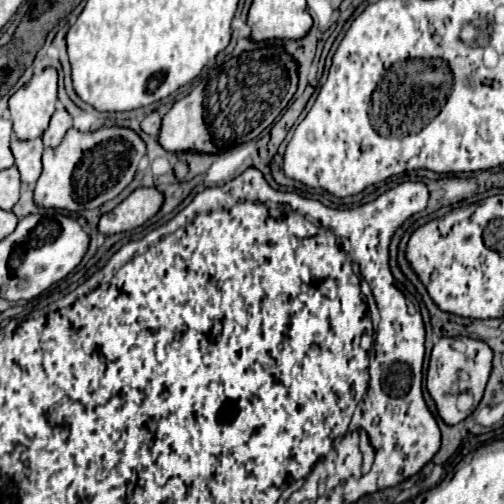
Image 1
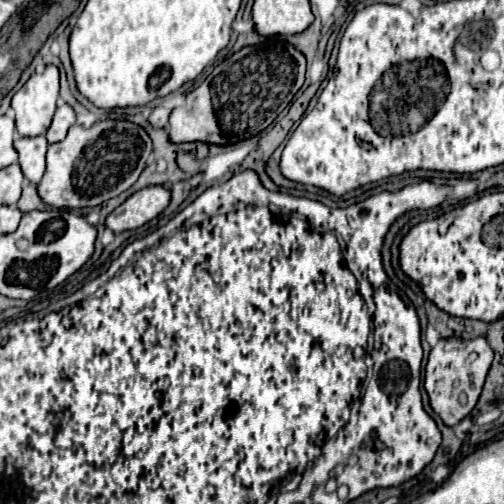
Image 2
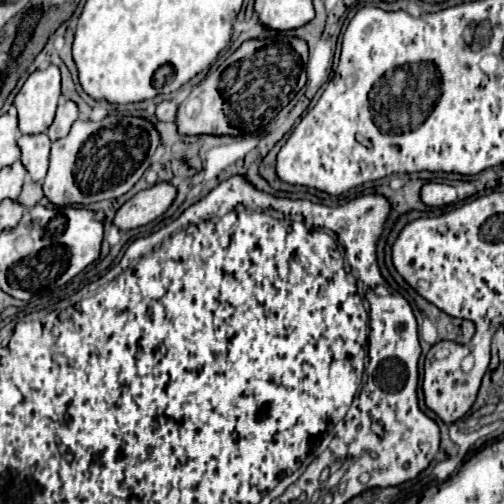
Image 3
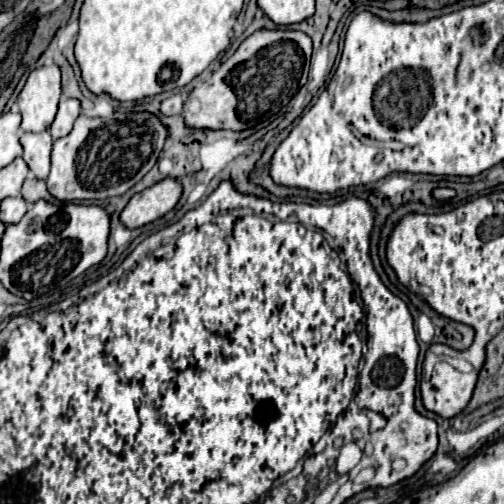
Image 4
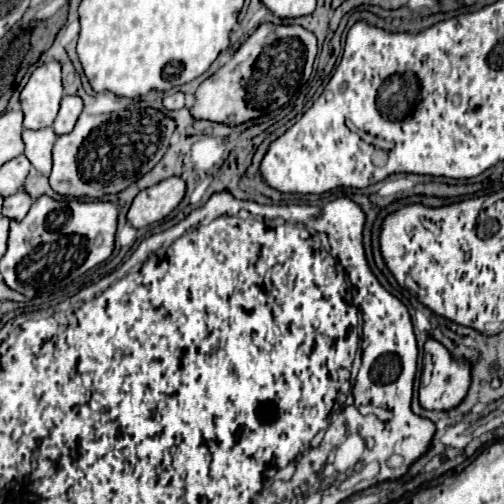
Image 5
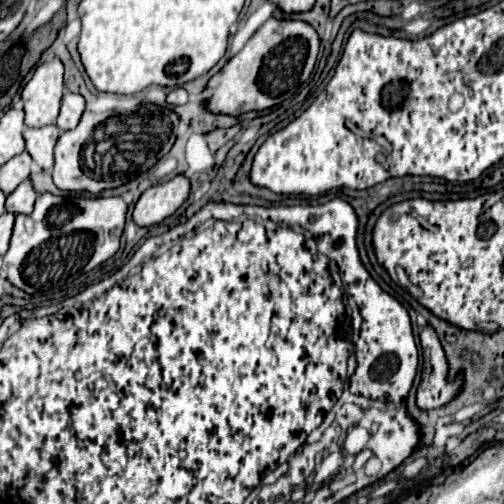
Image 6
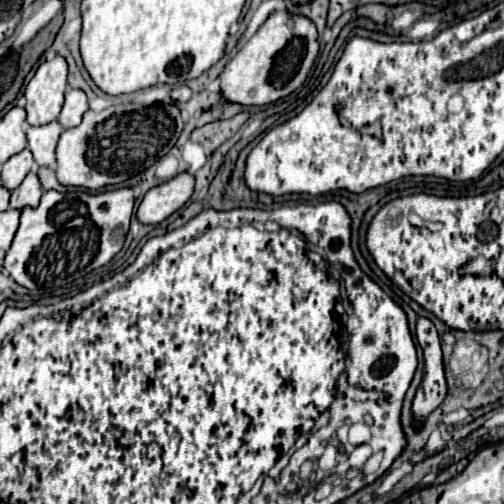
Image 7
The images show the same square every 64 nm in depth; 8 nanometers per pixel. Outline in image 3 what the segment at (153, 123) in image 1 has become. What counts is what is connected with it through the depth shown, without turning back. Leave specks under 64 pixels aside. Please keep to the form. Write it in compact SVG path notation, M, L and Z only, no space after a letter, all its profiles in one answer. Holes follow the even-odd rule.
M164 100L164 102L160 102L158 108L156 108L158 120L174 120L174 118L176 118L176 108L178 108L178 104L176 104L174 100Z

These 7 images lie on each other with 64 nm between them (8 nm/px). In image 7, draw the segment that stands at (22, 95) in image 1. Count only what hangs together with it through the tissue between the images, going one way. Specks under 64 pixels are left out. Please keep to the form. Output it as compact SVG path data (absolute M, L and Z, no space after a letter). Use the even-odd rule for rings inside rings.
M54 56L38 66L34 78L28 82L24 96L28 100L28 124L42 126L58 118L64 92L66 92L66 78L68 78L68 64L62 56Z

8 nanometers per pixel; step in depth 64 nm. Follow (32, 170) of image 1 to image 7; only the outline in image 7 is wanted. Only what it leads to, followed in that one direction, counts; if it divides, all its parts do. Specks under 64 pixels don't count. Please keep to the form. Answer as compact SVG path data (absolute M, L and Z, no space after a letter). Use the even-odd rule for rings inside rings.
M56 120L50 124L44 124L44 126L28 126L28 130L26 130L28 148L32 150L34 160L40 166L48 166L48 168L56 166L54 150L56 150L56 144L58 144L62 130L64 128Z

